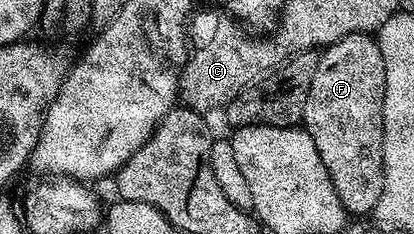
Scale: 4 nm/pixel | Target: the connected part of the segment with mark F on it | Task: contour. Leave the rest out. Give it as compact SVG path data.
M363 33L361 35L349 35L340 41L331 43L329 47L325 48L318 56L318 64L316 65L316 74L312 76L312 89L308 89L308 101L304 101L304 113L302 114L301 126L310 134L312 141L316 141L316 150L320 152L320 161L324 161L324 169L328 169L328 177L332 177L332 185L336 189L336 193L340 197L340 201L344 205L344 209L351 216L366 217L373 212L375 205L380 201L380 193L384 193L384 129L382 128L382 114L384 113L384 89L386 88L386 74L384 73L384 53L380 51L380 45L377 38L373 34Z

